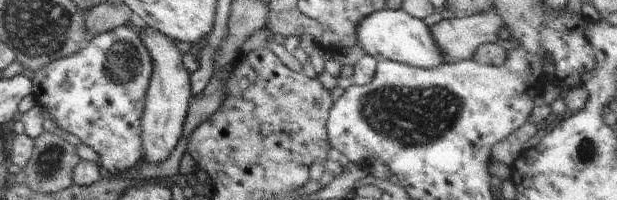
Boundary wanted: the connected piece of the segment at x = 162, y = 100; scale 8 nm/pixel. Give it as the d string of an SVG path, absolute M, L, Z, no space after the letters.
M142 24L138 27L141 30L139 32L141 40L153 58L153 74L141 118L141 148L143 148L144 162L159 164L169 156L182 136L185 117L193 97L190 87L190 72L183 65L182 54L172 39Z

